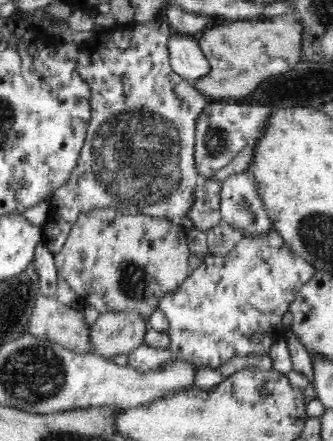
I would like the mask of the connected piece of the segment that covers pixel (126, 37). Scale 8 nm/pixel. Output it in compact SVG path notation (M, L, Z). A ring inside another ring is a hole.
M146 21L146 23L134 22L129 26L122 26L120 28L110 28L105 31L95 32L87 42L79 46L79 51L83 57L76 61L76 67L74 71L78 72L80 78L88 84L90 90L90 99L88 99L88 105L90 106L90 117L84 143L80 155L77 159L77 163L70 171L70 178L56 191L53 191L52 197L50 197L50 210L48 211L48 217L42 225L43 242L46 247L54 255L59 253L68 238L70 229L74 226L74 223L79 219L79 216L86 211L101 208L113 208L122 214L142 214L150 217L158 217L170 221L178 221L188 216L190 209L193 205L193 196L196 185L201 180L194 161L194 123L200 115L200 111L206 107L209 99L204 94L200 94L194 84L189 82L186 78L176 73L169 62L168 55L168 43L167 39L170 39L172 34L171 26L164 21Z

